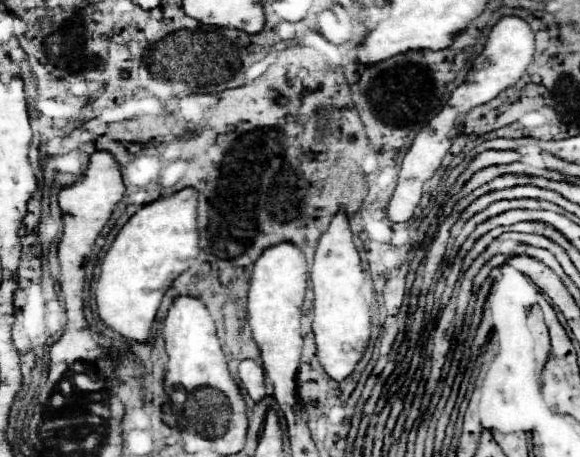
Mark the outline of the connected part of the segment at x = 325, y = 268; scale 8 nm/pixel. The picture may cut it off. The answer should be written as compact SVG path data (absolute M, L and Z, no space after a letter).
M338 212L330 228L322 234L318 242L318 250L314 256L310 280L314 288L314 322L312 332L316 336L318 362L326 370L326 374L342 382L346 380L370 342L370 308L362 296L362 260L352 242L352 232L348 228L348 218L344 212Z

